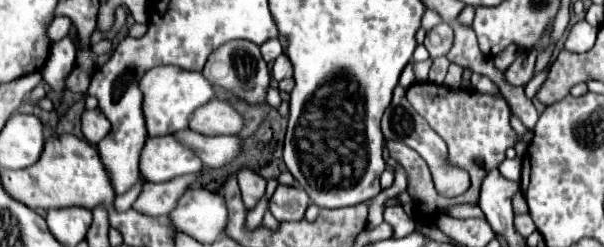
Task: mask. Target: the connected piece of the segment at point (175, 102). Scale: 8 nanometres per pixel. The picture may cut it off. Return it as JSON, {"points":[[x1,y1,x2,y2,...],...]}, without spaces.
{"points":[[157,66,149,70,141,80,143,90,143,114,149,130,149,138,175,134,179,130,185,130,191,114,215,98,215,88,201,72,183,70,177,66]]}

